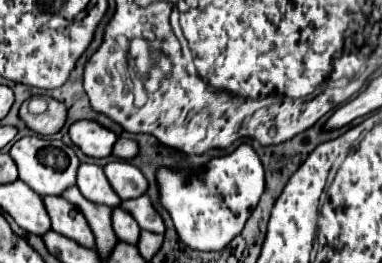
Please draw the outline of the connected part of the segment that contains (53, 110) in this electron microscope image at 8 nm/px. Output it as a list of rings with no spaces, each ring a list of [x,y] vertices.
[[[47,97],[47,111],[43,111],[39,115],[29,113],[27,103],[23,103],[21,109],[19,109],[21,121],[25,121],[25,125],[29,129],[33,129],[35,133],[39,133],[39,135],[57,133],[63,127],[63,123],[65,123],[65,115],[67,115],[65,105],[61,101],[55,101],[53,97]]]

